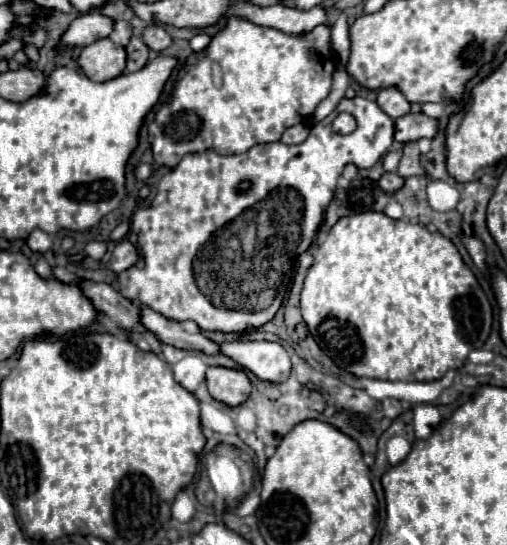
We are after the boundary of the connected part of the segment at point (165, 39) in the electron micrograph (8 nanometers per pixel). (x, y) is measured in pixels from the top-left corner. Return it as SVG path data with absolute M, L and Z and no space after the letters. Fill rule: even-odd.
M151 24L151 26L147 26L147 28L143 30L143 42L145 42L151 50L161 52L161 50L165 50L167 46L171 46L173 40L171 40L171 36L165 32L163 26Z

